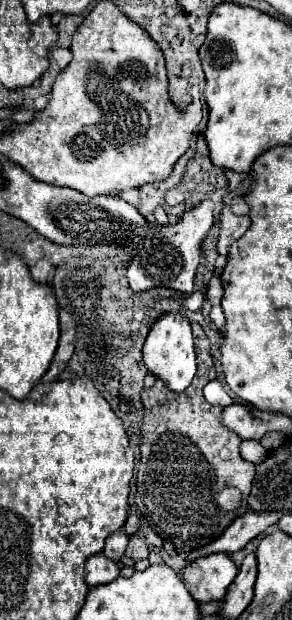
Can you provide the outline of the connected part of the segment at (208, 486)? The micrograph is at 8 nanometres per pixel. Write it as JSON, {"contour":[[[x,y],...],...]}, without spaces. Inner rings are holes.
{"contour":[[[198,323],[192,324],[198,368],[192,384],[182,392],[170,392],[160,380],[156,380],[154,388],[144,388],[140,398],[144,404],[144,424],[140,430],[140,466],[136,474],[136,496],[134,502],[138,506],[140,518],[162,538],[168,540],[180,556],[188,556],[196,548],[206,546],[216,540],[228,524],[246,510],[246,498],[250,494],[250,486],[254,480],[254,464],[240,458],[240,442],[242,438],[222,426],[222,406],[212,406],[206,402],[202,388],[217,376],[215,363],[211,355],[211,342],[206,332]],[[234,486],[242,492],[242,508],[238,512],[226,512],[218,506],[216,496],[222,488]]]}

